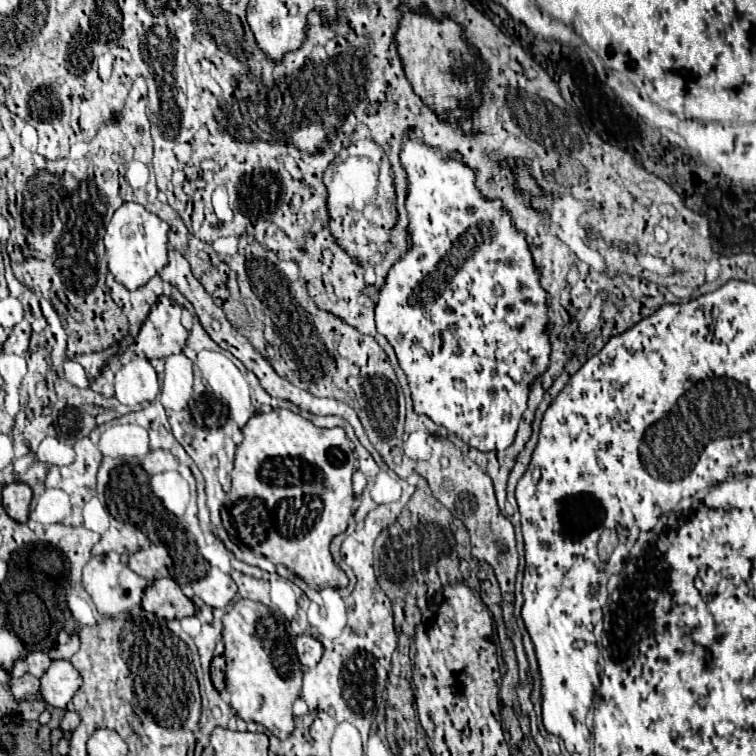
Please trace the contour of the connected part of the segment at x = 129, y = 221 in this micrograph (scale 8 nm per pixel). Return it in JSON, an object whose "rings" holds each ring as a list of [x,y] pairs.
{"rings":[[[134,202],[122,204],[114,212],[104,236],[108,268],[114,274],[114,278],[120,284],[124,284],[128,290],[136,290],[138,286],[146,284],[154,274],[158,274],[168,262],[166,258],[168,230],[170,226],[164,220],[160,220],[156,214],[148,212],[144,206]]]}

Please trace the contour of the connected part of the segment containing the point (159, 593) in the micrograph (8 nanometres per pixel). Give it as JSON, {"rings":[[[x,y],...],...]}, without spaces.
{"rings":[[[172,578],[154,580],[142,598],[142,608],[156,614],[158,618],[184,618],[194,614],[194,604],[182,594],[180,586]]]}

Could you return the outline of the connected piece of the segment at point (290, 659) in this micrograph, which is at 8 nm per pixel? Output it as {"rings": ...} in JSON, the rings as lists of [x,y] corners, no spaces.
{"rings":[[[238,600],[224,614],[222,626],[230,706],[244,722],[252,720],[266,726],[280,740],[288,738],[296,726],[292,707],[302,690],[302,670],[294,650],[294,638],[286,630],[286,616],[260,602]]]}

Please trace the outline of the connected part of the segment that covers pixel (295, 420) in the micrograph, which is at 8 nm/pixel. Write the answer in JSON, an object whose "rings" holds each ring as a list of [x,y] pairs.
{"rings":[[[272,410],[268,414],[256,414],[248,420],[248,424],[242,428],[244,440],[242,444],[236,448],[236,460],[234,460],[234,470],[232,470],[232,490],[228,492],[228,498],[232,502],[232,506],[228,508],[228,518],[226,518],[226,530],[230,532],[230,536],[234,540],[238,540],[240,544],[248,546],[250,550],[254,550],[256,554],[262,554],[270,560],[275,567],[283,565],[290,572],[294,572],[296,576],[300,576],[308,586],[312,588],[344,588],[348,584],[348,578],[344,574],[342,568],[336,566],[336,562],[332,560],[330,554],[330,542],[336,534],[344,532],[348,528],[348,520],[354,514],[354,492],[352,492],[352,474],[354,474],[354,466],[356,466],[356,458],[354,452],[350,448],[350,440],[346,438],[346,432],[342,428],[318,428],[314,426],[310,420],[302,418],[300,414],[294,414],[290,410]]]}

